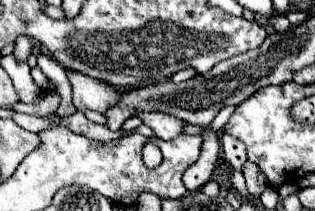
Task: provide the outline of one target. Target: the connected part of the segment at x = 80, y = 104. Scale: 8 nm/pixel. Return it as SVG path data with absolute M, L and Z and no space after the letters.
M67 71L69 83L73 87L73 105L79 111L91 109L105 113L115 101L119 101L119 89L113 85L107 85L105 81L95 81L93 77L87 77L83 73Z

